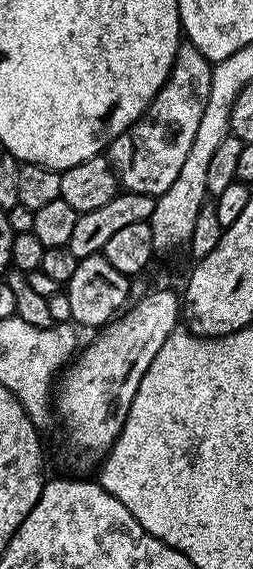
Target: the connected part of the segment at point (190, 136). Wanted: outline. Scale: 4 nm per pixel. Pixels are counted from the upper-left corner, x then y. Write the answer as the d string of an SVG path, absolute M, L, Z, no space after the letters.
M189 41L183 42L179 46L176 53L176 61L172 65L172 69L168 73L168 77L164 81L164 85L160 89L160 93L156 93L156 97L148 105L148 109L128 128L124 133L120 133L120 137L116 137L111 141L108 148L108 158L114 164L114 172L118 175L118 182L122 191L131 191L132 193L144 193L145 195L153 195L155 197L168 193L172 181L176 181L176 176L180 173L180 168L184 166L184 161L188 158L188 149L192 149L192 141L196 138L196 128L200 126L200 117L204 117L204 105L208 105L208 89L212 87L211 62L204 57L204 53L200 53L200 49L196 49Z

